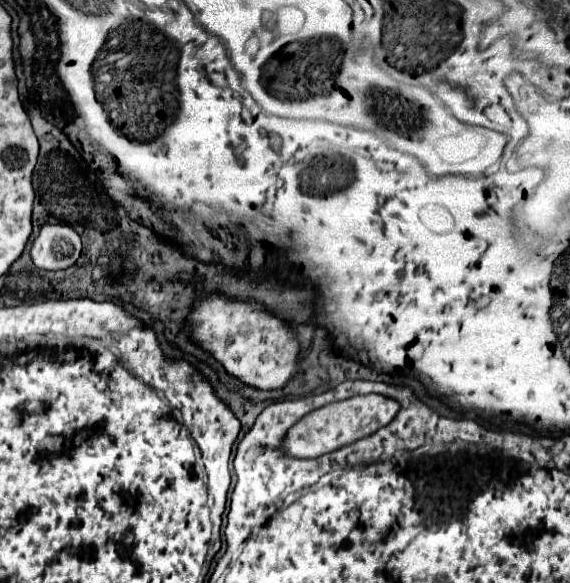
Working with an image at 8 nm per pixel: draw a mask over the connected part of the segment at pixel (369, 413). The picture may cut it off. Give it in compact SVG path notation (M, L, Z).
M379 394L353 396L349 400L327 404L323 408L309 412L287 432L287 438L283 442L285 454L291 458L317 458L321 454L347 446L359 438L365 438L381 426L387 426L389 420L395 418L397 412L399 412L399 402L393 398L379 396Z

